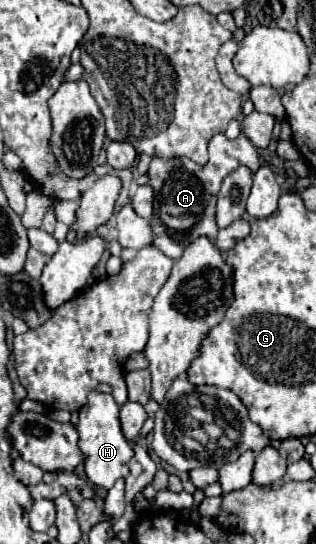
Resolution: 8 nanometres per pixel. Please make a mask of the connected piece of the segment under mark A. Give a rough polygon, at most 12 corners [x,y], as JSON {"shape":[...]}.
{"shape":[[217,134],[202,167],[150,163],[154,245],[178,259],[216,239],[216,195],[238,165],[260,167],[248,137]]}

